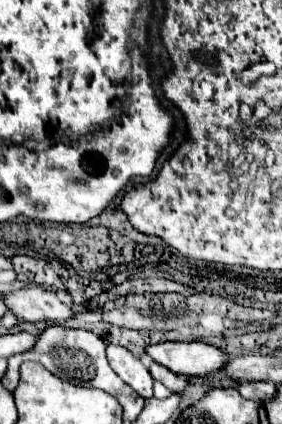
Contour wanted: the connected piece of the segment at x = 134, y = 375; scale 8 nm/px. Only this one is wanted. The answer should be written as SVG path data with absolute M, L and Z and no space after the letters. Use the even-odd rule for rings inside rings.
M108 346L108 362L112 370L128 384L132 386L142 398L152 398L152 376L148 366L136 358L132 352L128 352L122 346Z

